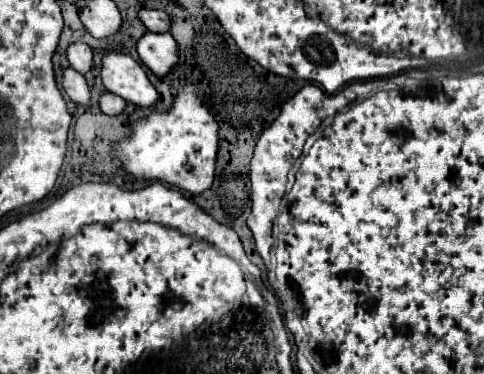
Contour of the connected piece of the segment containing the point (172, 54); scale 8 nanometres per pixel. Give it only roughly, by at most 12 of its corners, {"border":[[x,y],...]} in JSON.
{"border":[[146,31],[136,51],[142,63],[164,77],[178,63],[170,33]]}

